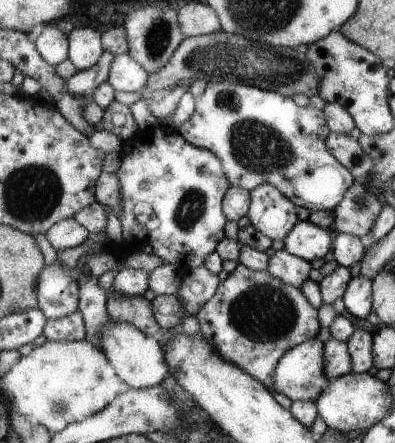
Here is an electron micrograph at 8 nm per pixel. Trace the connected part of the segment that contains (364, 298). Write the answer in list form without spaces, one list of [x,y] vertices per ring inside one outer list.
[[[364,276],[351,277],[344,294],[341,296],[350,316],[366,320],[372,312],[372,281]]]

